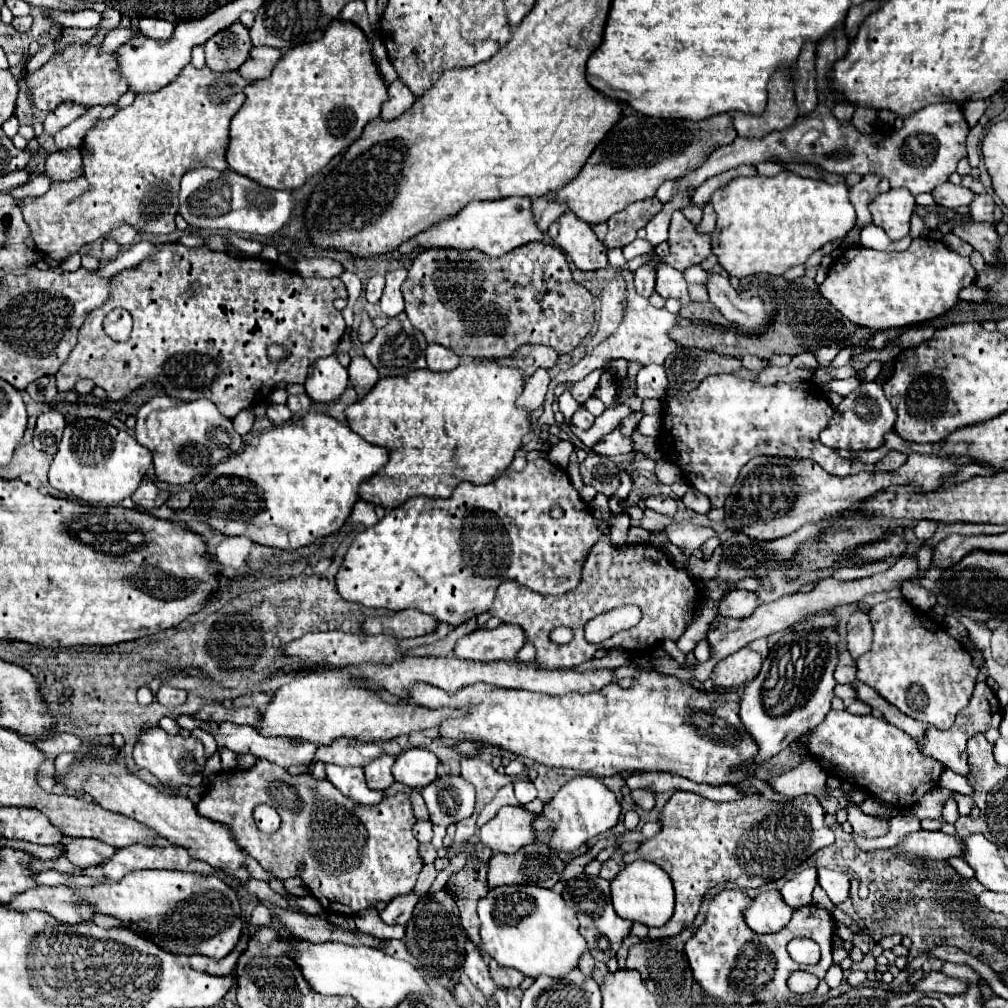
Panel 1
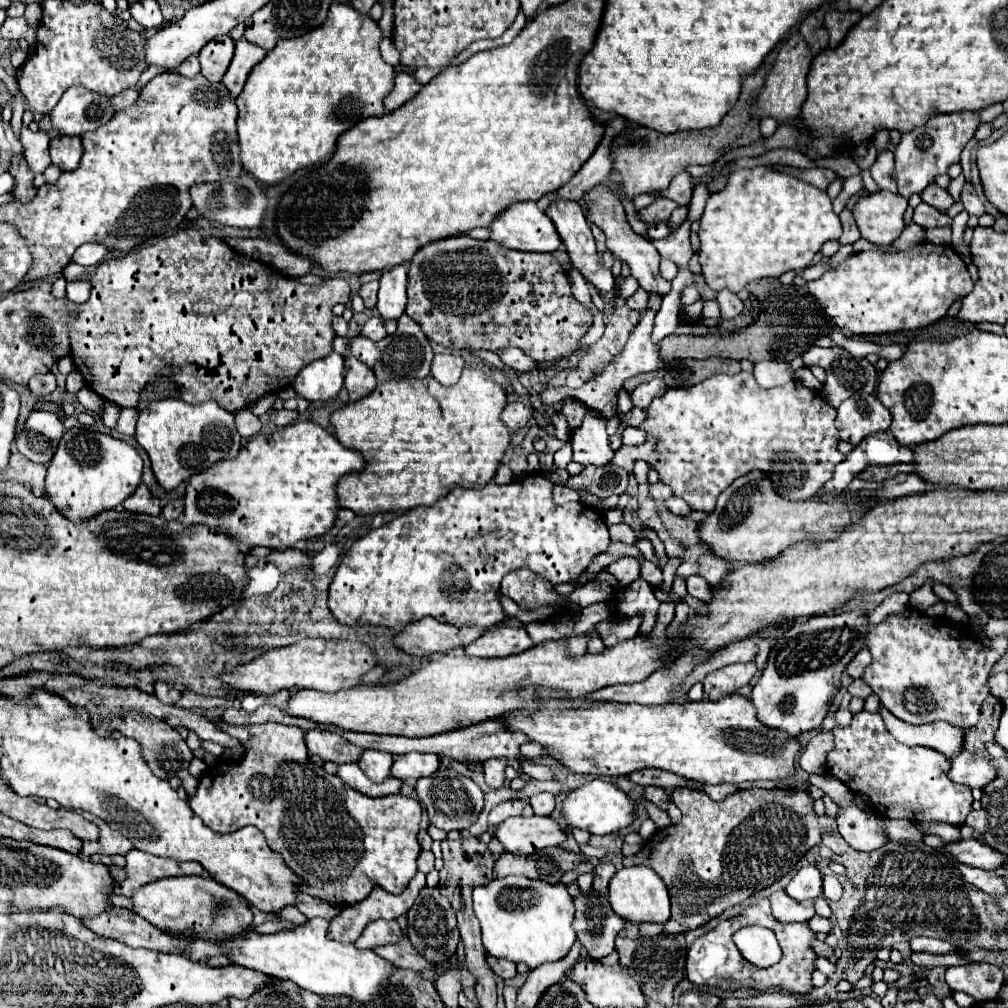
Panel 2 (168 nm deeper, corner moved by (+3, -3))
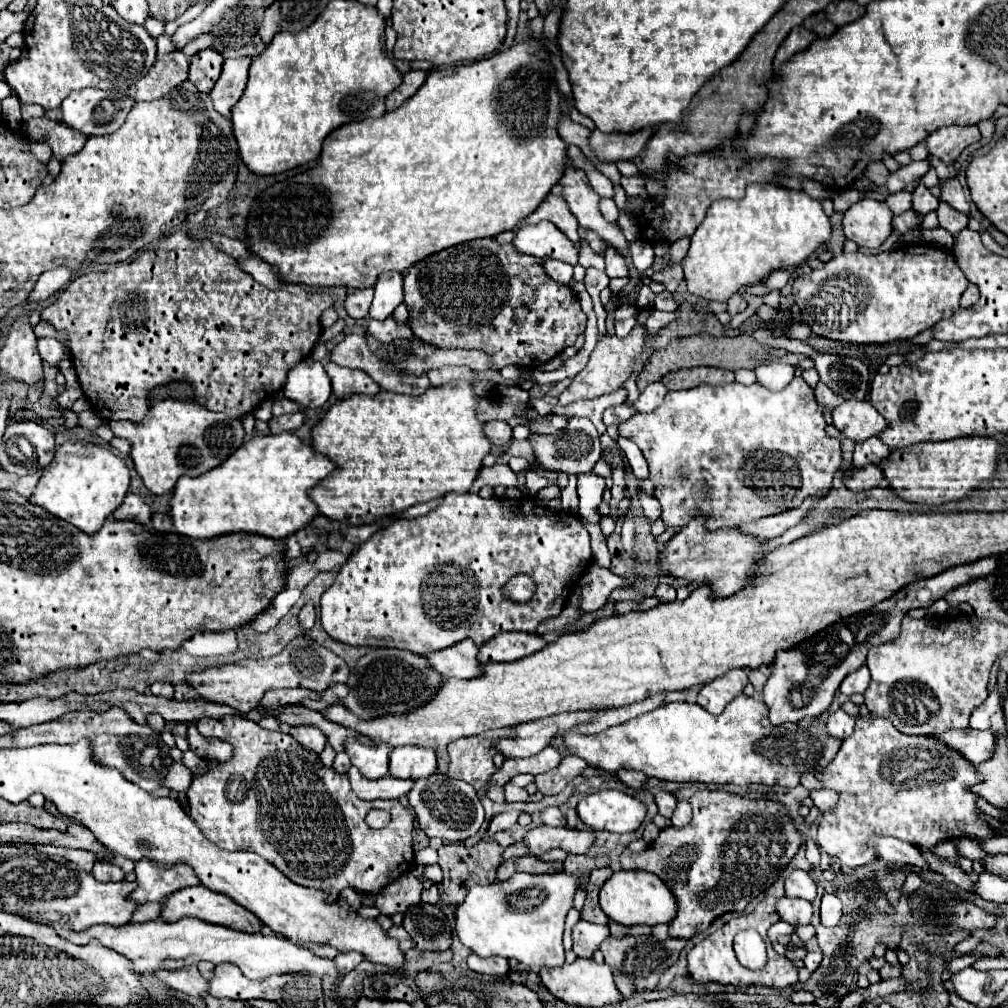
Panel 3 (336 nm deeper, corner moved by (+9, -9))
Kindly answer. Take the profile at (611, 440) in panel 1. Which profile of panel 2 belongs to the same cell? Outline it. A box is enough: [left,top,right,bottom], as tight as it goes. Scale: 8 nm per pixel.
[571,410,615,466]

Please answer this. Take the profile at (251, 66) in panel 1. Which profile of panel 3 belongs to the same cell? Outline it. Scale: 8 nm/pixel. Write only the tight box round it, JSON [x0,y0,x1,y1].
[211,58,251,120]

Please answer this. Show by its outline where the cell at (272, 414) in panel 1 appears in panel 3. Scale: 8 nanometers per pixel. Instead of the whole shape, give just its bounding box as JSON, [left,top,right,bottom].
[269,412,303,434]

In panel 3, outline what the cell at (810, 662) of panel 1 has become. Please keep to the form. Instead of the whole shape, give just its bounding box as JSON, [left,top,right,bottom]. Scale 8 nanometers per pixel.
[763,556,997,724]

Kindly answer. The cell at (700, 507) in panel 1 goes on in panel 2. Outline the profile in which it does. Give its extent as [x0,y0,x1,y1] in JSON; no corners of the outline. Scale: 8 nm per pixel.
[667,498,693,516]

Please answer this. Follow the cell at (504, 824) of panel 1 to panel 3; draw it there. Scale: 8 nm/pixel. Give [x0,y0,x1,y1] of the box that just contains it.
[525,824,595,856]

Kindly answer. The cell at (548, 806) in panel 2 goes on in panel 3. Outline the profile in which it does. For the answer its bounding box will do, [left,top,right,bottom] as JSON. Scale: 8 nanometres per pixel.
[541,806,567,826]

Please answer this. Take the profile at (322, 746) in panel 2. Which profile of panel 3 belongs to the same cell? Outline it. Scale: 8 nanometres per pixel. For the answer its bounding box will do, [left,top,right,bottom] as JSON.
[289,728,327,754]

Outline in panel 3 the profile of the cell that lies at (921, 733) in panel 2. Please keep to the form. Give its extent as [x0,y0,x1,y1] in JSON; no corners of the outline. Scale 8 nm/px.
[935,730,997,764]

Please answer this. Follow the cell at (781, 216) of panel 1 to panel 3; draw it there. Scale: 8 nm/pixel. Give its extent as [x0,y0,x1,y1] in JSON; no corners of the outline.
[683,184,831,302]

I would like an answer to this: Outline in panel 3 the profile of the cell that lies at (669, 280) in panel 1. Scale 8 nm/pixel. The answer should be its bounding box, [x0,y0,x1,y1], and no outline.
[559,164,627,254]

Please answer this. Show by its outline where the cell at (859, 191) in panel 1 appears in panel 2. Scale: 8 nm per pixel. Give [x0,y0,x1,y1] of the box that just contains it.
[871,150,897,192]

